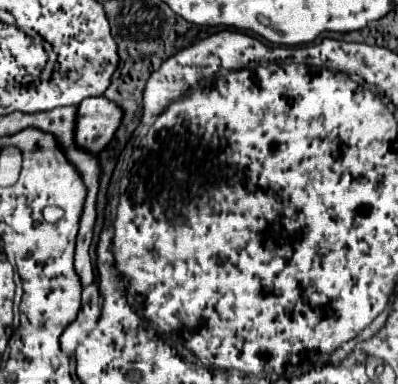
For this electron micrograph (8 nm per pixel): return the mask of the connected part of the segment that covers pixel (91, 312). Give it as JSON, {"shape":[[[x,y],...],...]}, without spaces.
{"shape":[[[92,282],[90,286],[86,286],[82,290],[82,308],[80,308],[76,320],[70,322],[70,326],[60,336],[60,346],[68,356],[74,354],[80,340],[86,338],[86,334],[90,330],[94,330],[100,314],[102,314],[102,294],[98,290],[98,284]]]}

